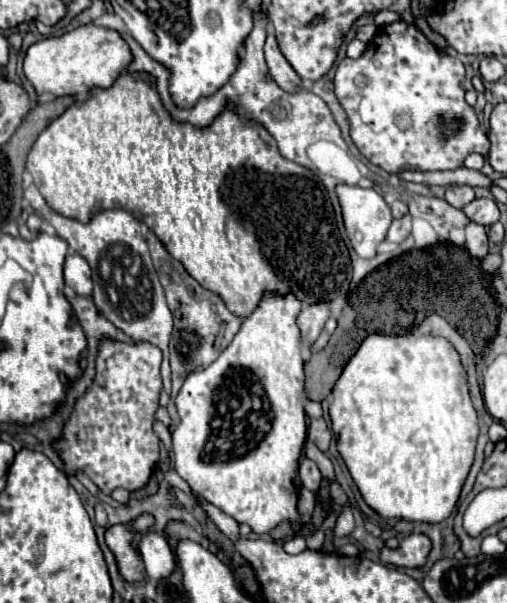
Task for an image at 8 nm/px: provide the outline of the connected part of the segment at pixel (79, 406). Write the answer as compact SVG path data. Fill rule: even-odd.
M101 338L97 348L95 380L89 390L75 402L69 420L63 424L61 440L55 440L51 446L63 460L63 470L67 476L83 472L97 484L103 494L111 494L115 488L125 488L129 492L141 490L147 484L155 464L159 462L159 438L153 432L153 420L159 408L159 392L163 388L159 372L163 354L149 342L127 344L113 338Z

